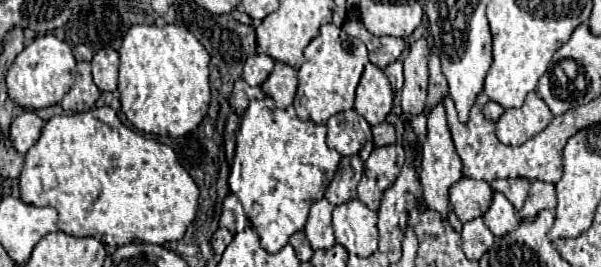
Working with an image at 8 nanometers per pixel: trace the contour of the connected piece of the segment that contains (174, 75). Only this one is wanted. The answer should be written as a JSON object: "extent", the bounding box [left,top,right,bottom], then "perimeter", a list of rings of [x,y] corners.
{"extent":[118,25,210,137],"perimeter":[[[134,25],[124,35],[118,53],[121,110],[138,131],[180,137],[200,125],[210,105],[210,55],[186,27]]]}

